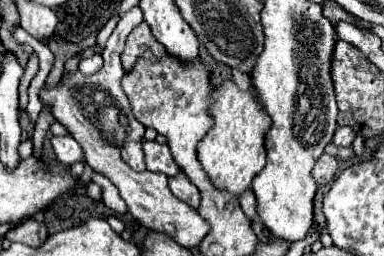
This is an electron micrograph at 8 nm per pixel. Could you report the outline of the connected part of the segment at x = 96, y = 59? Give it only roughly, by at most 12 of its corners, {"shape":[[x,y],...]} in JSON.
{"shape":[[93,55],[81,59],[79,71],[93,75],[101,69],[103,57]]}

